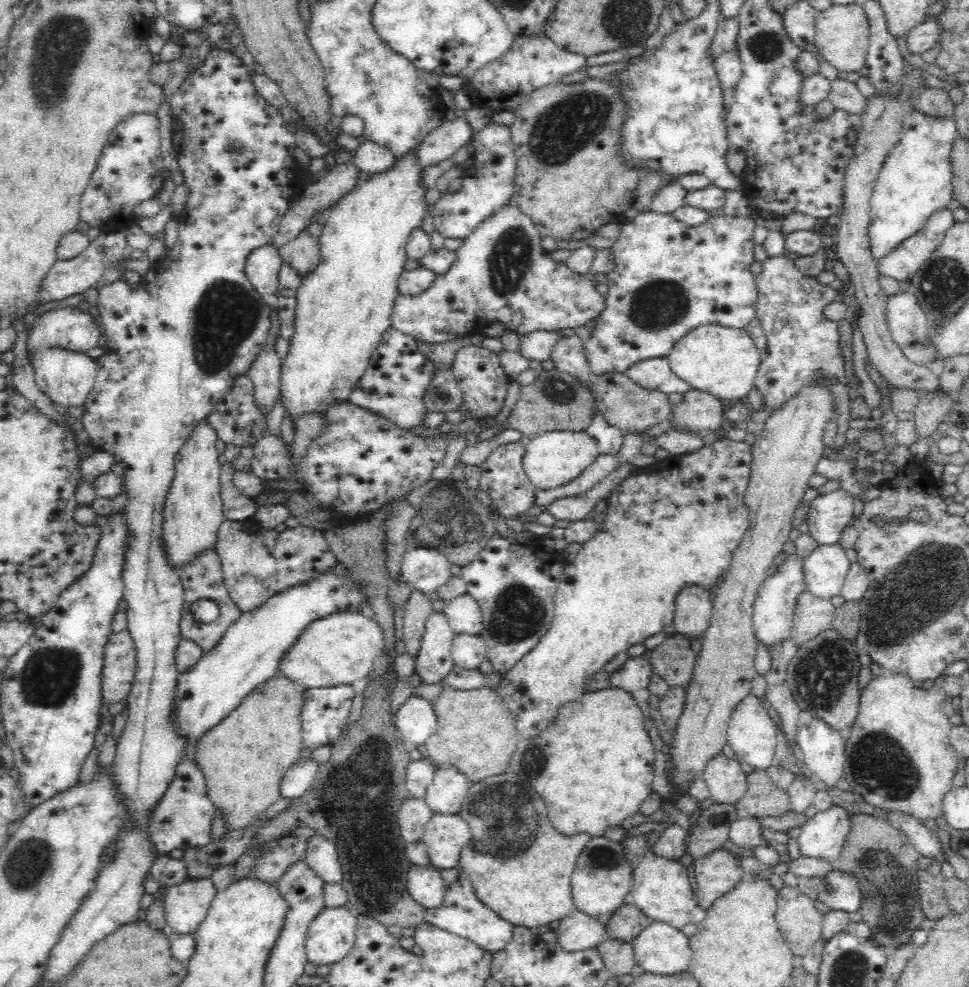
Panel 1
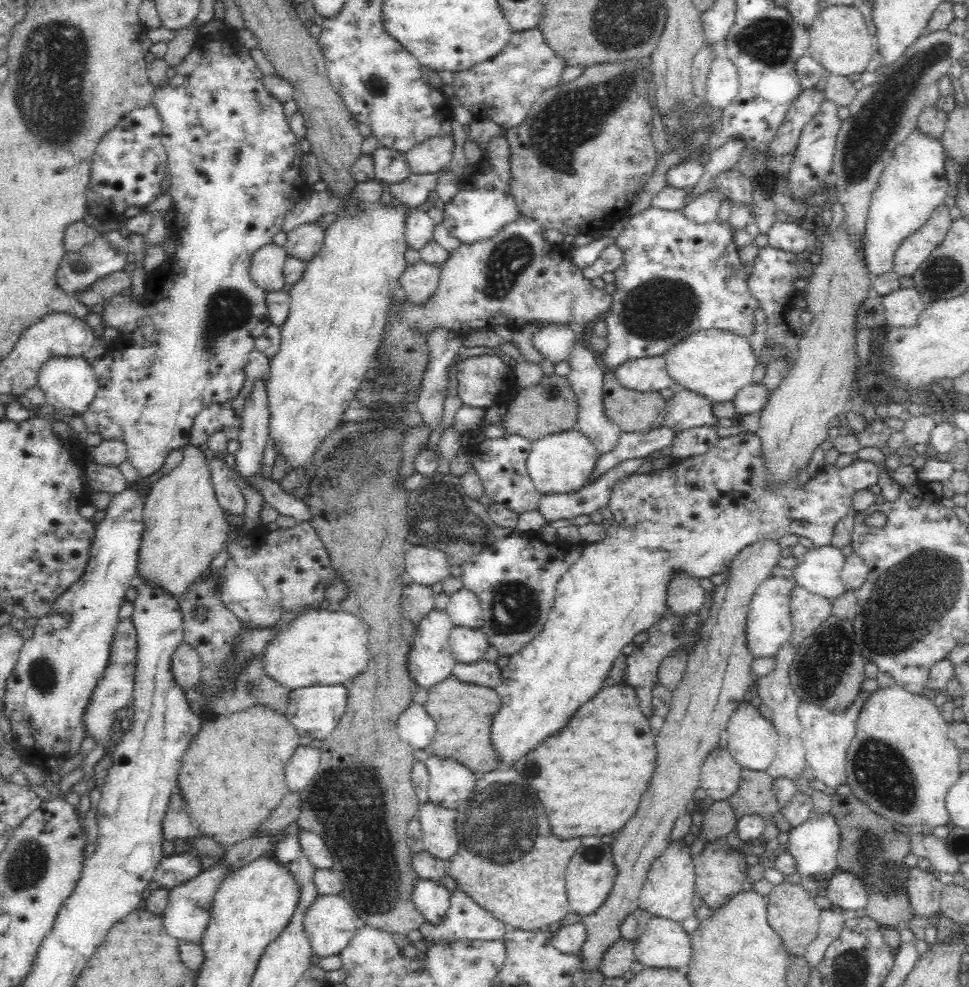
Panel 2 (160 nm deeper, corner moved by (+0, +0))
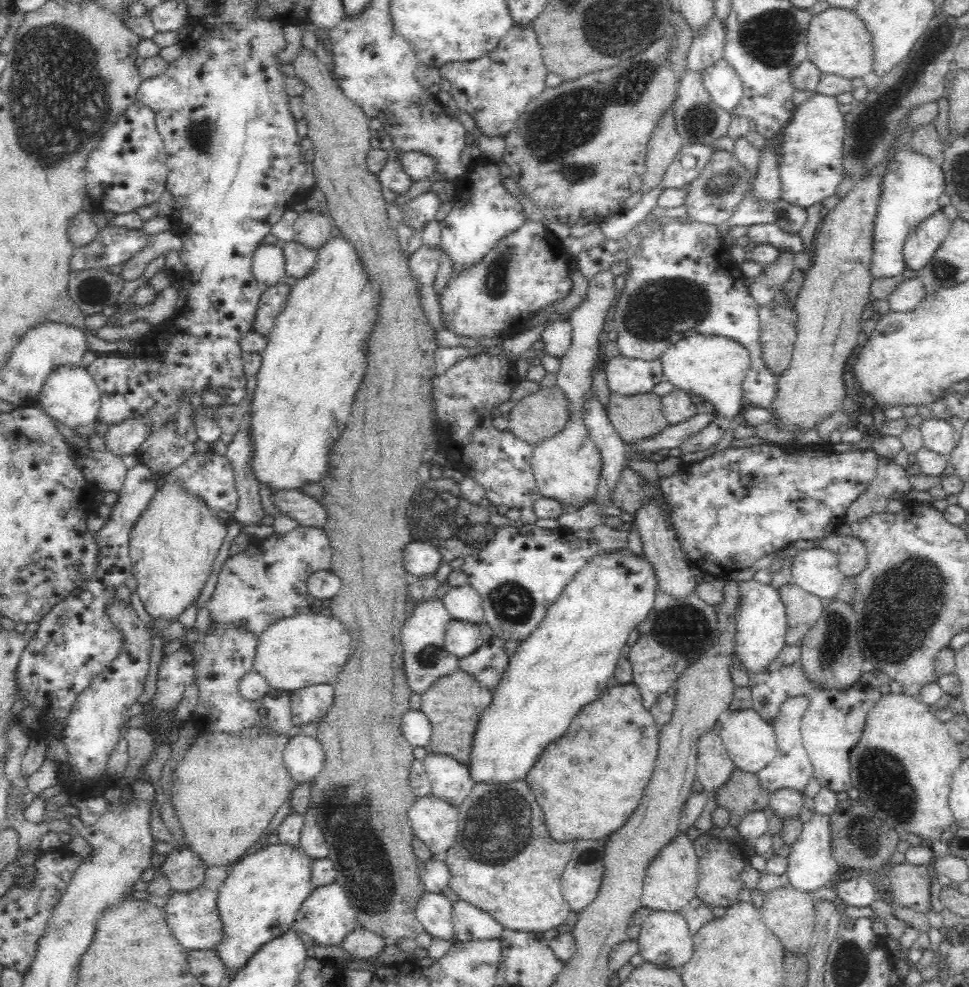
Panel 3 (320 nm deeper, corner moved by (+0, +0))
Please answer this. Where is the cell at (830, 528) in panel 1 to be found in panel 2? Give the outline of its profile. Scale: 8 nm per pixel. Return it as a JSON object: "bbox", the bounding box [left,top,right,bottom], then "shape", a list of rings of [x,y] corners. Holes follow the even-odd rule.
{"bbox":[490,433,880,768],"shape":[[[741,433],[721,438],[716,443],[716,446],[710,448],[706,454],[677,459],[668,468],[653,470],[648,474],[634,472],[630,476],[624,476],[624,478],[616,480],[607,504],[614,514],[614,519],[612,520],[612,525],[607,529],[606,538],[598,542],[584,543],[580,560],[572,565],[567,572],[564,572],[561,580],[557,583],[555,604],[551,608],[550,614],[548,614],[548,621],[547,624],[544,624],[543,632],[540,632],[540,635],[537,635],[530,643],[525,644],[522,650],[516,652],[515,655],[511,655],[509,663],[501,668],[500,684],[493,689],[500,696],[502,706],[492,714],[490,732],[492,747],[498,751],[499,768],[513,768],[516,760],[536,748],[541,740],[560,732],[560,729],[564,728],[564,724],[568,724],[568,720],[572,718],[576,708],[580,708],[580,706],[586,704],[586,702],[589,702],[601,692],[605,687],[604,681],[608,678],[614,661],[623,652],[623,648],[632,643],[637,634],[648,631],[656,624],[656,620],[660,620],[665,614],[667,610],[667,587],[673,578],[673,573],[688,573],[688,575],[692,575],[696,579],[700,577],[710,579],[711,576],[716,574],[727,574],[730,566],[732,566],[732,560],[743,548],[760,540],[778,541],[786,534],[810,538],[815,547],[830,545],[832,530],[834,530],[836,522],[850,512],[852,499],[856,498],[856,493],[859,490],[875,489],[878,472],[880,472],[879,466],[874,462],[859,459],[854,455],[854,460],[844,467],[837,467],[835,464],[823,464],[816,470],[814,475],[806,476],[807,482],[805,484],[796,484],[796,488],[793,487],[793,484],[786,484],[786,486],[780,486],[776,490],[765,490],[763,488],[765,463],[763,454],[761,454],[760,437],[756,433]]]}

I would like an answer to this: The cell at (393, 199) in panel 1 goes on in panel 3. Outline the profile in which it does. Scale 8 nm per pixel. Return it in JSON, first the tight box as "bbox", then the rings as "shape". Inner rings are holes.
{"bbox":[247,235,378,494],"shape":[[[342,235],[330,236],[317,250],[313,269],[291,286],[287,303],[267,336],[266,348],[259,352],[262,363],[257,372],[247,428],[254,445],[250,462],[252,475],[258,485],[265,484],[272,494],[321,482],[329,474],[329,448],[346,428],[352,403],[367,370],[366,340],[376,320],[378,302],[378,281],[368,280],[354,245]]]}

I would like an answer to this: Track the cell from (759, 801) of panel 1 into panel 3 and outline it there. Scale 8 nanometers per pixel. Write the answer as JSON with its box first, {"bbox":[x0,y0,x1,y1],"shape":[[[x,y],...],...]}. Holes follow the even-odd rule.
{"bbox":[714,768,770,820],"shape":[[[736,768],[732,769],[728,780],[714,794],[717,806],[727,808],[736,820],[768,806],[770,797],[768,791],[760,787],[756,773]]]}

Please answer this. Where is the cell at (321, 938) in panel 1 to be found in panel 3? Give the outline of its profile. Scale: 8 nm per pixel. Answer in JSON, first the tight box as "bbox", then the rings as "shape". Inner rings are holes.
{"bbox":[294,881,357,946],"shape":[[[333,881],[326,886],[312,890],[307,899],[300,905],[294,925],[311,936],[316,944],[336,946],[342,942],[357,923],[354,907],[351,906],[344,887]]]}

